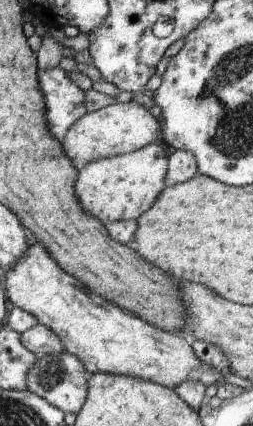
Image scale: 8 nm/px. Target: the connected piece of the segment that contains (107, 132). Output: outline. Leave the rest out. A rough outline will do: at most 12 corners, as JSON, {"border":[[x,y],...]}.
{"border":[[143,105],[82,115],[62,147],[78,168],[157,142],[161,121]]}

